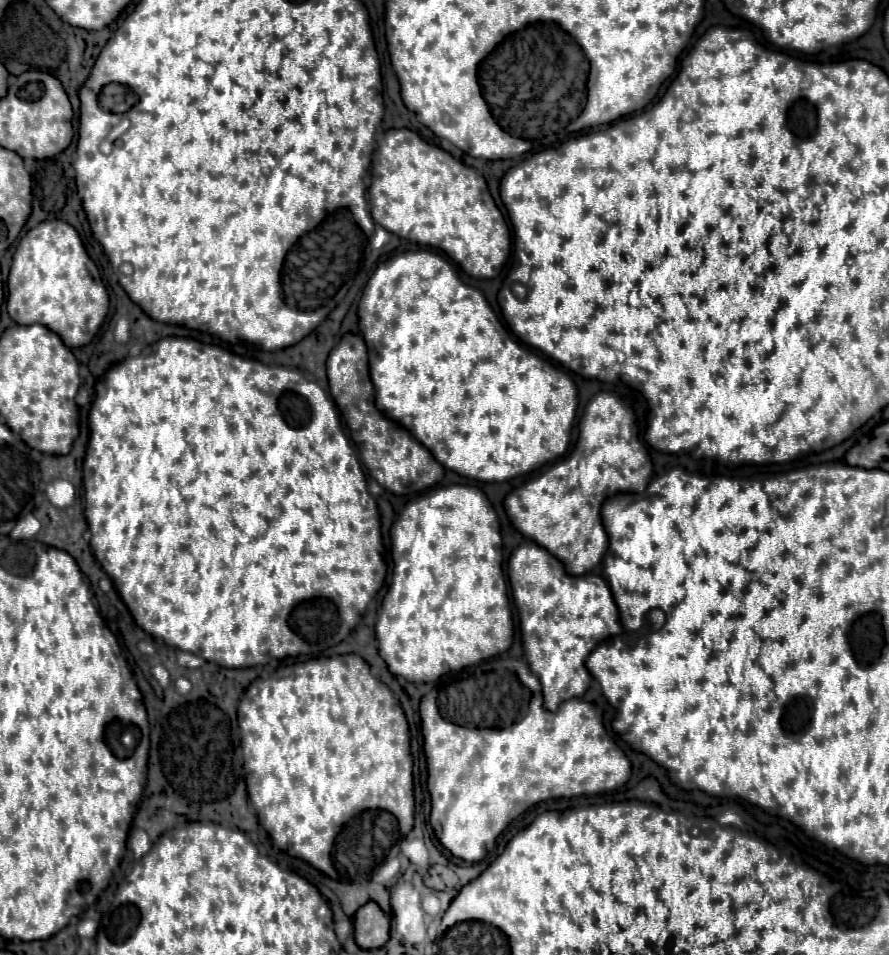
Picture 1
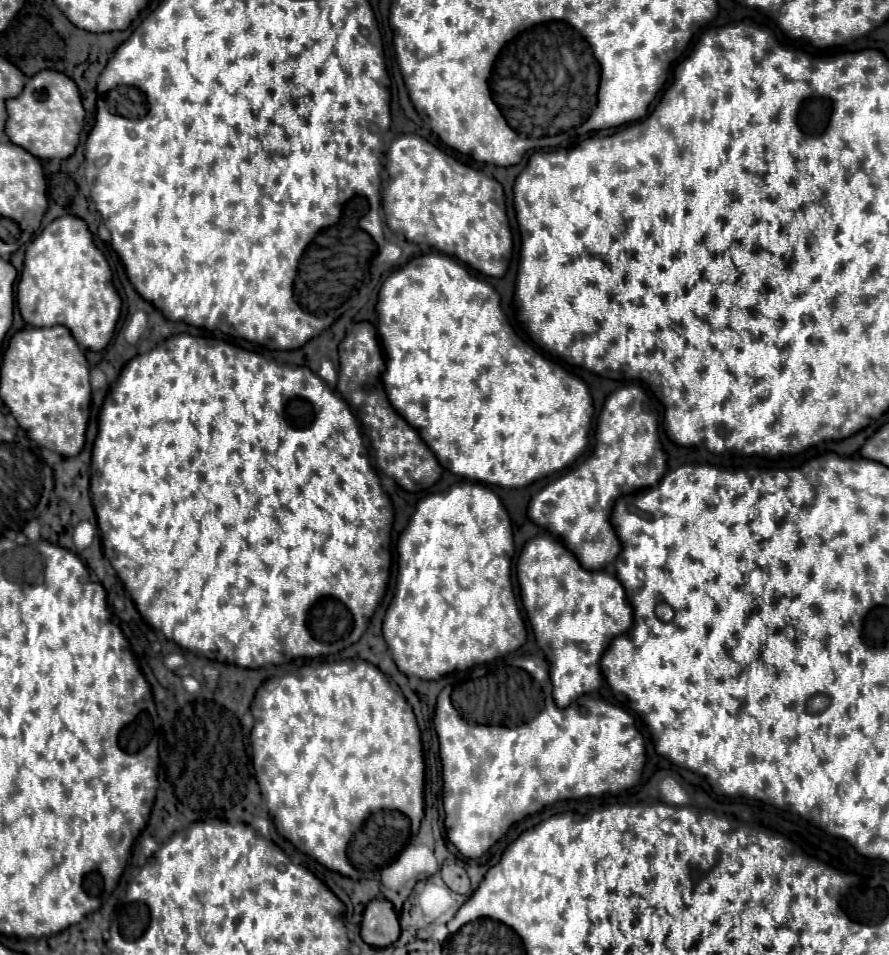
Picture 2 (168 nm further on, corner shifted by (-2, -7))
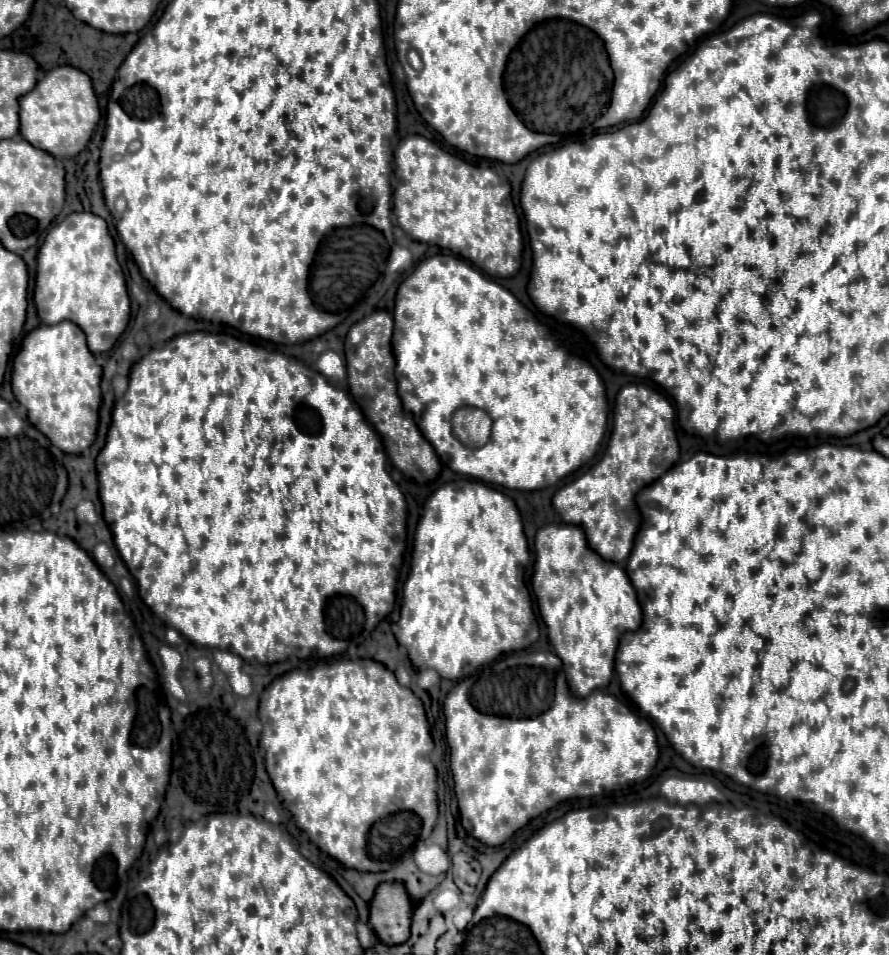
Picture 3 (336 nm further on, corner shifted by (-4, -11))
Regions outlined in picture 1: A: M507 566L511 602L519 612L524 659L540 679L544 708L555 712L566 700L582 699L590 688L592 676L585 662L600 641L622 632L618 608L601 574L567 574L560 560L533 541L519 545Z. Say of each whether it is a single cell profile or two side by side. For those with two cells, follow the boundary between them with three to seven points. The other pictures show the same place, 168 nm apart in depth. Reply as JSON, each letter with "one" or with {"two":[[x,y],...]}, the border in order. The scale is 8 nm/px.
{"A":"one"}

